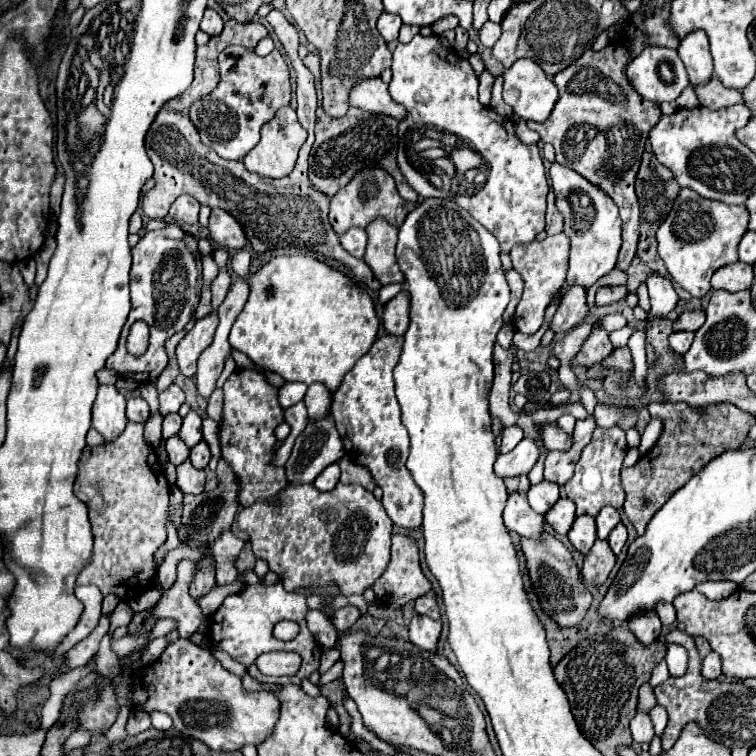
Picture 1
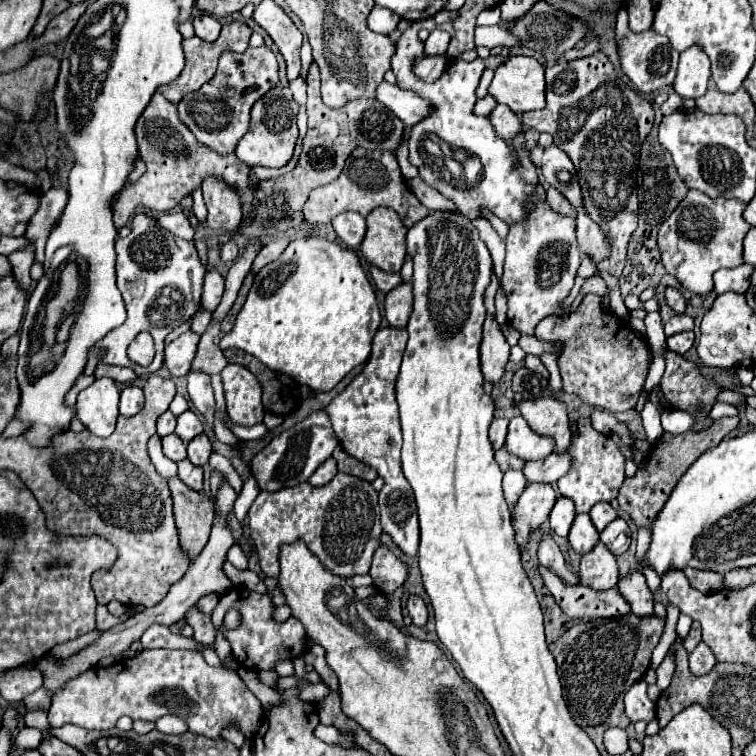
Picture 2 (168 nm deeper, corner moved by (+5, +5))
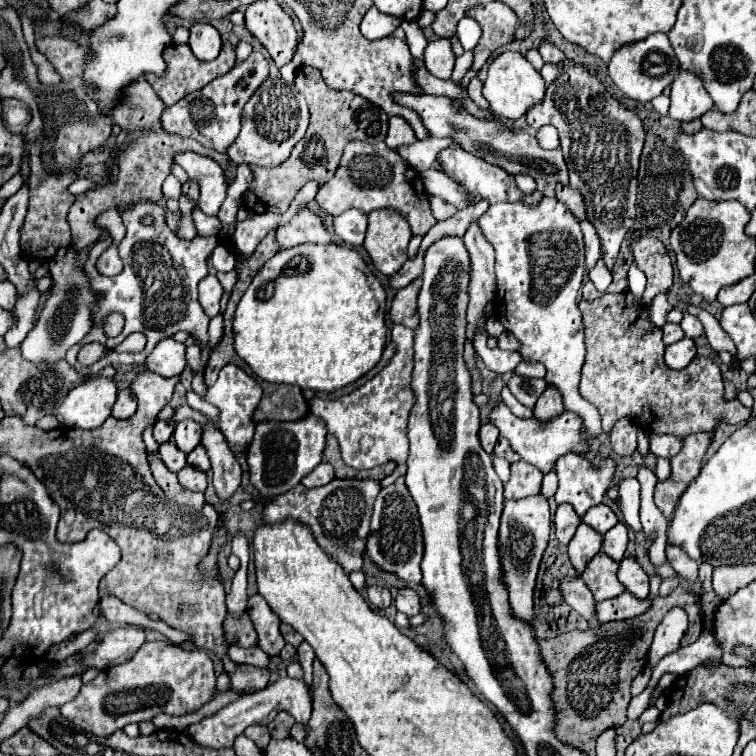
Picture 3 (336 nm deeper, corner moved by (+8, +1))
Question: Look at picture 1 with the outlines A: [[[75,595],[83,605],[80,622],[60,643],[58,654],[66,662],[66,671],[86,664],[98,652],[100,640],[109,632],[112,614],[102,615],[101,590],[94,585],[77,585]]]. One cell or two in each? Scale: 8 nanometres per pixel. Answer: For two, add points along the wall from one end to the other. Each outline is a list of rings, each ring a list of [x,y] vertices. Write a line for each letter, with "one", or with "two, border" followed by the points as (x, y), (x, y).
A: two, border (101, 614), (95, 627), (62, 655)

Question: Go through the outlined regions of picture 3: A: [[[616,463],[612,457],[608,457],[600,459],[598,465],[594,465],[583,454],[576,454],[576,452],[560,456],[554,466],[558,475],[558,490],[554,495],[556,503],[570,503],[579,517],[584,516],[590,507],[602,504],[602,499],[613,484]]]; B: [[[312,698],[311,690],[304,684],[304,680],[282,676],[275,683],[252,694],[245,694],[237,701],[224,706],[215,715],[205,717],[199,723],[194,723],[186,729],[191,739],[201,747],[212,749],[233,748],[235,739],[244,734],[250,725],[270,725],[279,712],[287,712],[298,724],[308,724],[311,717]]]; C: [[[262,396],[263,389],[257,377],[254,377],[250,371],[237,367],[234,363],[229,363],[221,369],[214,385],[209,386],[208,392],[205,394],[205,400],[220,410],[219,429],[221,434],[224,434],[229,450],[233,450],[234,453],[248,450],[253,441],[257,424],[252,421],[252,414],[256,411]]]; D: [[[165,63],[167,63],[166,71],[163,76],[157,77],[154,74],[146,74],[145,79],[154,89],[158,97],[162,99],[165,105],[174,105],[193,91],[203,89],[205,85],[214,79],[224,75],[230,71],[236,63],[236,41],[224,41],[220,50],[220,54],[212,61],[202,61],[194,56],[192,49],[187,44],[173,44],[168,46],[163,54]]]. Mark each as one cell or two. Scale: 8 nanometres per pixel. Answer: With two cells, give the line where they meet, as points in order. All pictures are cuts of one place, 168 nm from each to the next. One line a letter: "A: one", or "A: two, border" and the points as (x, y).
A: one
B: one
C: one
D: one

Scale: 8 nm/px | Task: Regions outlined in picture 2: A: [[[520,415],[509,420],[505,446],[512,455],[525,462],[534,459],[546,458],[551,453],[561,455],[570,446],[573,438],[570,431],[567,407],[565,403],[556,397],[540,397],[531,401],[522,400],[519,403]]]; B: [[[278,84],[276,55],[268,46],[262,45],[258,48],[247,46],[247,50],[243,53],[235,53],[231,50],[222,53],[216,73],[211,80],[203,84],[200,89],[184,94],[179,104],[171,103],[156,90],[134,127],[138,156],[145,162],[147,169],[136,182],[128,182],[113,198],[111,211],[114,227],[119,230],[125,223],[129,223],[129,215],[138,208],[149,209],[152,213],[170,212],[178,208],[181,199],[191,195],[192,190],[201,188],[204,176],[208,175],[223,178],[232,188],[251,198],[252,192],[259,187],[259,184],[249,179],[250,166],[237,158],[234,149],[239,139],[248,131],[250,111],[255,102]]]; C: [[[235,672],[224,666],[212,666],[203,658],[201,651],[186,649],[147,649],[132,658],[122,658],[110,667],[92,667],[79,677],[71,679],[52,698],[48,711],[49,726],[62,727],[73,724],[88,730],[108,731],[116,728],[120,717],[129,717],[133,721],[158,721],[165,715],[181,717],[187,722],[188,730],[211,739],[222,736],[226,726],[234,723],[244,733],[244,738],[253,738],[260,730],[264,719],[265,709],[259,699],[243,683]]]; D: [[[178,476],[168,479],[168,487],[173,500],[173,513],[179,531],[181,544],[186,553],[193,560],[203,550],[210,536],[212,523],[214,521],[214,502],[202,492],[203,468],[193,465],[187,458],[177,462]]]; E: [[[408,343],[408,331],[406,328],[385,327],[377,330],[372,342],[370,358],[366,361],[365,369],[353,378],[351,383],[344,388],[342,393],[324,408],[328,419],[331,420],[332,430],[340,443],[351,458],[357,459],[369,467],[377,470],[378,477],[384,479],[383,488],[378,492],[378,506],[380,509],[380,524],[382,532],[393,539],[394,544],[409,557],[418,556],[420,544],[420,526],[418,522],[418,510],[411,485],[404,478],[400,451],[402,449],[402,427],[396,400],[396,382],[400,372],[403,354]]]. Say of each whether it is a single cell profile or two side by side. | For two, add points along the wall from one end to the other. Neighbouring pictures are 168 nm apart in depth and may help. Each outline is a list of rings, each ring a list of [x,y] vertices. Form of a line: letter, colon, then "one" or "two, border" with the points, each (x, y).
A: two, border (520, 413), (534, 430), (548, 435), (554, 441), (554, 451)
B: two, border (176, 104), (179, 120), (200, 142), (221, 154), (233, 153)
C: one
D: two, border (177, 476), (187, 485), (201, 492)
E: one

